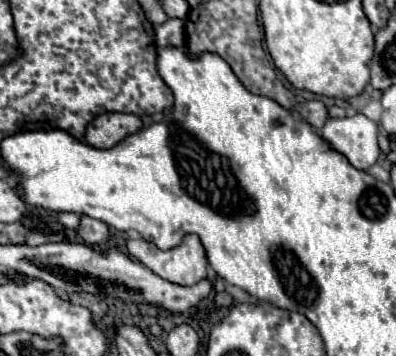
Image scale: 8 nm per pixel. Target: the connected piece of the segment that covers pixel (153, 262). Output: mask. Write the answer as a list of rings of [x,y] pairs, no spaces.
[[[188,234],[180,246],[166,252],[158,250],[154,244],[142,238],[128,240],[128,252],[154,274],[172,284],[194,286],[196,282],[206,278],[208,262],[204,256],[204,248],[194,234]]]

